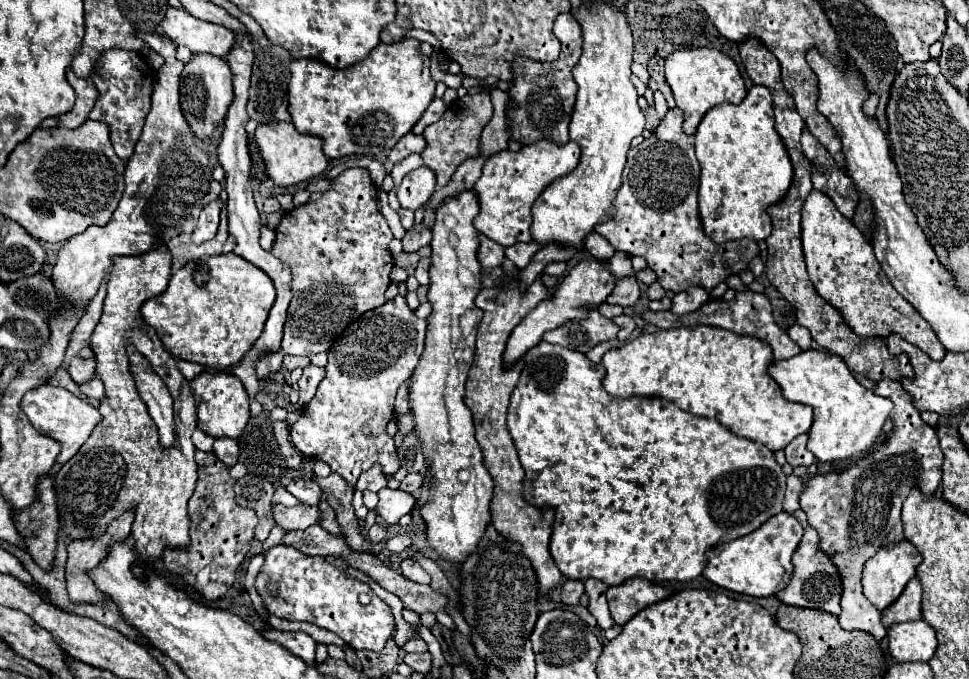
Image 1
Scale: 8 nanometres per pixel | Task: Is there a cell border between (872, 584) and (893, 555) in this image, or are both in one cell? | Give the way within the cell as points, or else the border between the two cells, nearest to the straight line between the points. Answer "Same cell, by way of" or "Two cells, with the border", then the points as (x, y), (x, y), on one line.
Same cell, by way of (879, 570)

